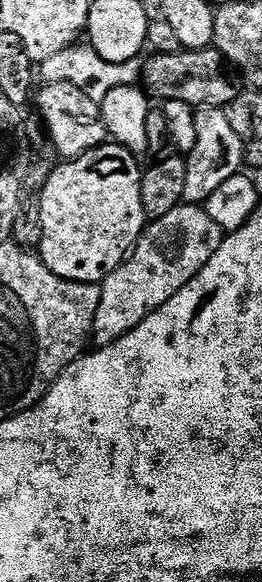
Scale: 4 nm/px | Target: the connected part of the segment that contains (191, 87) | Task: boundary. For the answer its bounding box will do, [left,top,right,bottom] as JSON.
[141,48,244,108]

